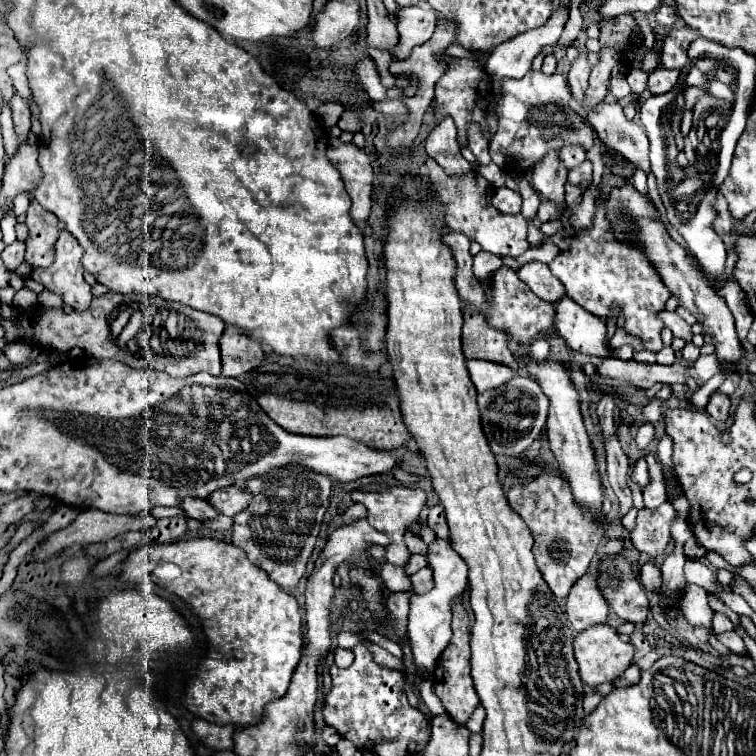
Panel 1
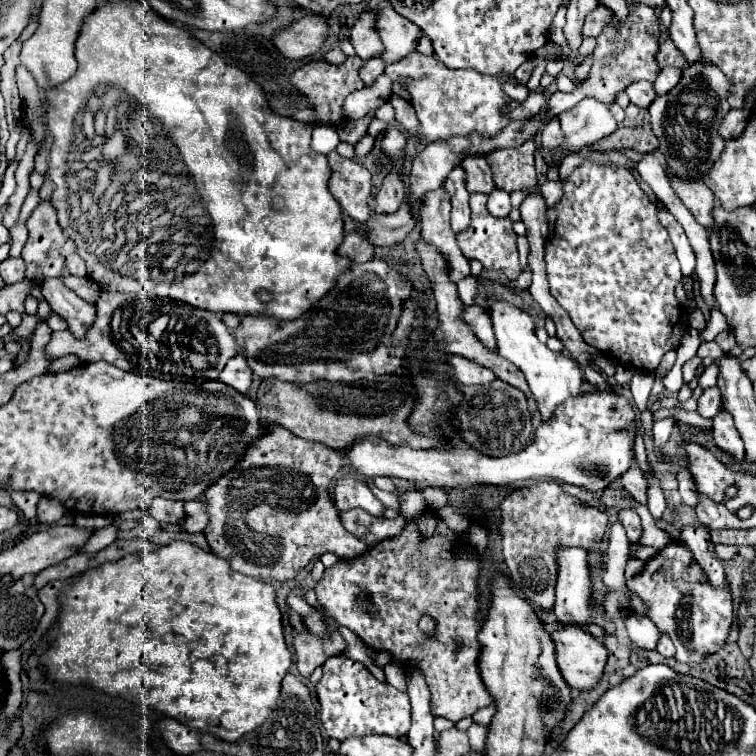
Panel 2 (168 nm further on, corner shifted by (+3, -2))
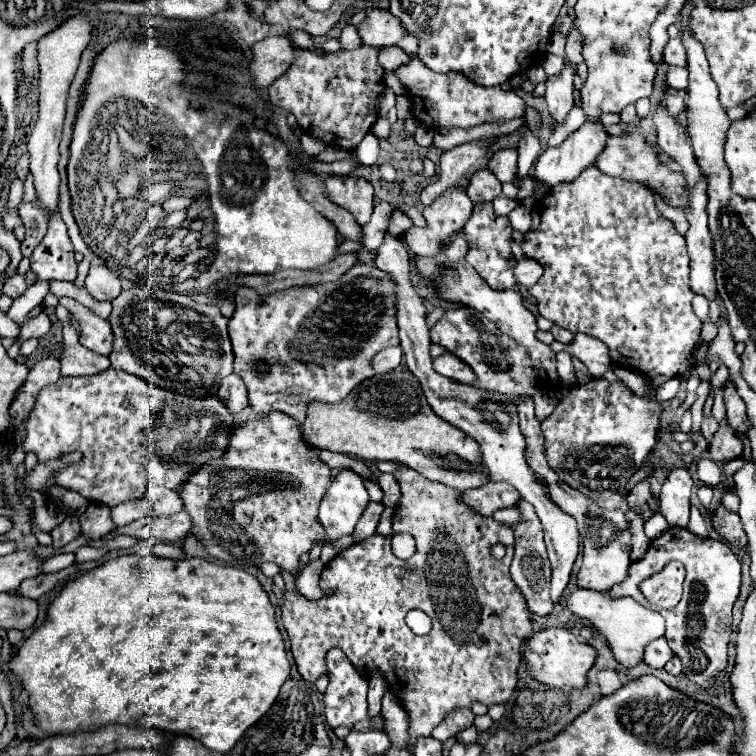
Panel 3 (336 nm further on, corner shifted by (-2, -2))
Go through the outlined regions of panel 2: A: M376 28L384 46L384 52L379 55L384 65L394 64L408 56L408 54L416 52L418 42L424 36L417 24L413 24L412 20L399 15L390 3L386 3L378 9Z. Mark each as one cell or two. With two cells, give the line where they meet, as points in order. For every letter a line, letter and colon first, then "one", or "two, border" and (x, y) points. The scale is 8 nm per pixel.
A: one

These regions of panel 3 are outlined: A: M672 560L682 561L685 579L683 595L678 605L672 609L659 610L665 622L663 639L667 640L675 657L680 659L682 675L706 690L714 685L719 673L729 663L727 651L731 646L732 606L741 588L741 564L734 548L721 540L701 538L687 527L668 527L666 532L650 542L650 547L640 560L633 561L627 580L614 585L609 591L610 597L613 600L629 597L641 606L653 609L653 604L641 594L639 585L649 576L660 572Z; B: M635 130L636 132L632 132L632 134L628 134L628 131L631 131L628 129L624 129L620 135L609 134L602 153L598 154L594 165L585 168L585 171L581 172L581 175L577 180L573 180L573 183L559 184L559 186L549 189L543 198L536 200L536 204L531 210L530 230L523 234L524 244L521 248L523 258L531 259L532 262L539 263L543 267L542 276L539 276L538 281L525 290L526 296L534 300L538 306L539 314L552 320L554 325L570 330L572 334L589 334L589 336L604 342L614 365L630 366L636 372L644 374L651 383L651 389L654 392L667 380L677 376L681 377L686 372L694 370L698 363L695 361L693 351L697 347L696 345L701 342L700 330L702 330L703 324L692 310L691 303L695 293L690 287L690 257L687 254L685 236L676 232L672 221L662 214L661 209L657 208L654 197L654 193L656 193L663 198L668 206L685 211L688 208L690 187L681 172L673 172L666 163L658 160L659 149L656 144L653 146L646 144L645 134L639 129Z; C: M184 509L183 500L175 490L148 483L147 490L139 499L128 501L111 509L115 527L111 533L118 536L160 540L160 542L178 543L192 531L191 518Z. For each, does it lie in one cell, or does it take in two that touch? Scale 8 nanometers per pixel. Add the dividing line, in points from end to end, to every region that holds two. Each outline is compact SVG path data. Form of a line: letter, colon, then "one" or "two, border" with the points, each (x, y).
A: one
B: two, border (592, 165), (608, 175), (640, 183), (653, 193)
C: two, border (182, 510), (174, 513), (145, 515), (115, 527)

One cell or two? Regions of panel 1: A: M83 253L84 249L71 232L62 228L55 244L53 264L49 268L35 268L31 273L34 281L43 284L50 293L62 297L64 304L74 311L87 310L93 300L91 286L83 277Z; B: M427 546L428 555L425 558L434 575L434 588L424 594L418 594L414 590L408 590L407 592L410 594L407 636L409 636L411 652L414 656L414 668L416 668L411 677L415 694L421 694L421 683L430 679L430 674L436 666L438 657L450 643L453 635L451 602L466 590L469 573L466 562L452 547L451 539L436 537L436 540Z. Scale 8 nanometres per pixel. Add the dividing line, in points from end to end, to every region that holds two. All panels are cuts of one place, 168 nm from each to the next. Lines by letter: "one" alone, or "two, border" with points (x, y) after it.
A: one
B: one

